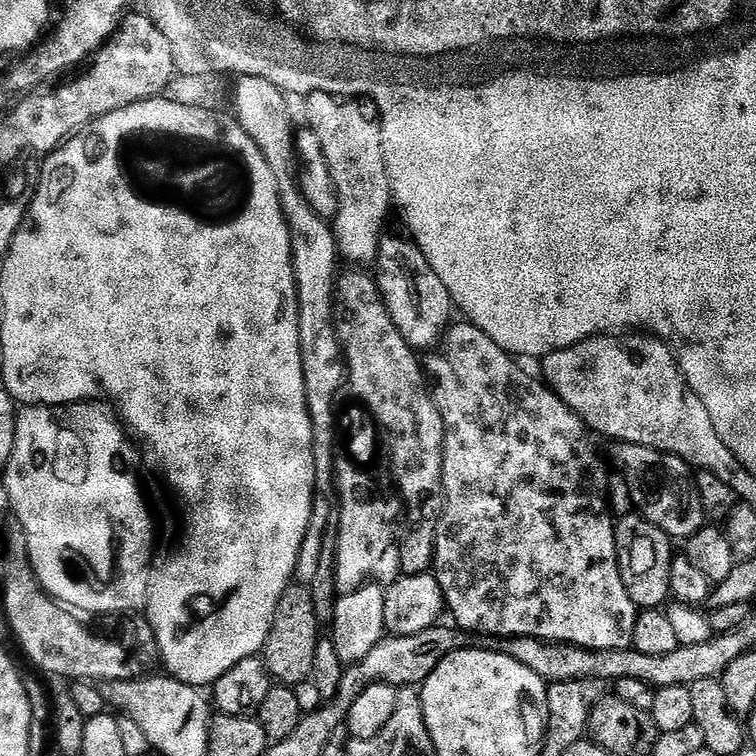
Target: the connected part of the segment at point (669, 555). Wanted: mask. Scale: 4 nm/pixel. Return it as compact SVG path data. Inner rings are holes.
M639 514L621 516L615 521L615 525L616 557L622 574L622 582L626 586L626 594L630 594L637 609L663 609L672 596L670 576L674 559L674 552L672 552L674 540L661 528Z

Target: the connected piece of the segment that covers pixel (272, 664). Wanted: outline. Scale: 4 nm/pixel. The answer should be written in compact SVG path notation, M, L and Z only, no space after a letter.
M293 582L282 594L276 611L276 621L262 653L268 671L281 685L299 686L313 679L312 671L316 668L316 651L320 648L320 629L322 629L322 623L316 617L317 605L313 589L308 584L306 586Z

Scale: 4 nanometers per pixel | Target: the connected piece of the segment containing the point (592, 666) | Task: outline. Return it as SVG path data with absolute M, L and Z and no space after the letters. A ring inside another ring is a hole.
M733 630L713 635L712 639L694 646L680 645L678 650L670 654L642 654L635 648L619 648L618 650L594 650L583 648L577 644L557 644L555 640L539 640L534 636L499 636L481 635L479 647L494 652L504 652L510 658L522 662L522 666L530 666L534 674L538 674L548 684L570 682L571 680L603 680L615 682L622 678L634 678L638 682L646 682L650 687L658 689L662 686L689 686L702 679L715 680L743 652L753 647L752 636L745 630Z

